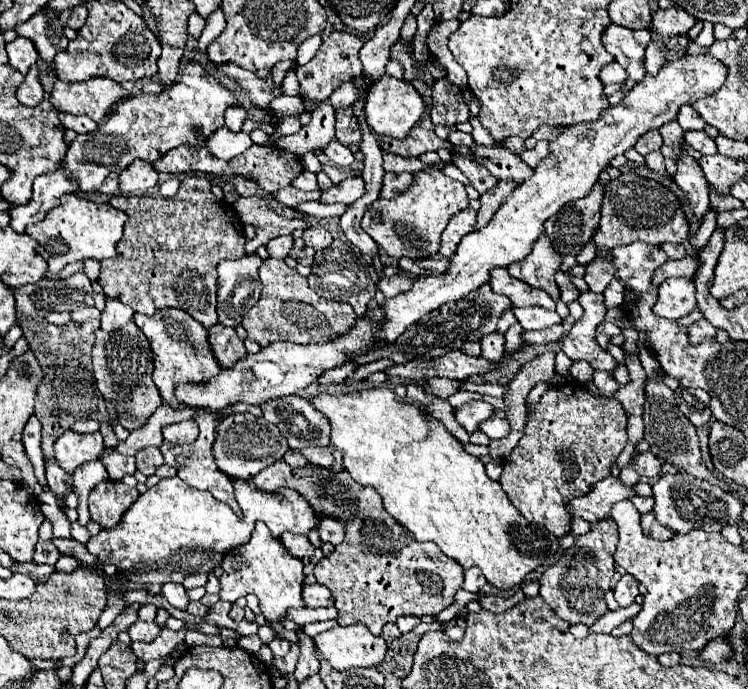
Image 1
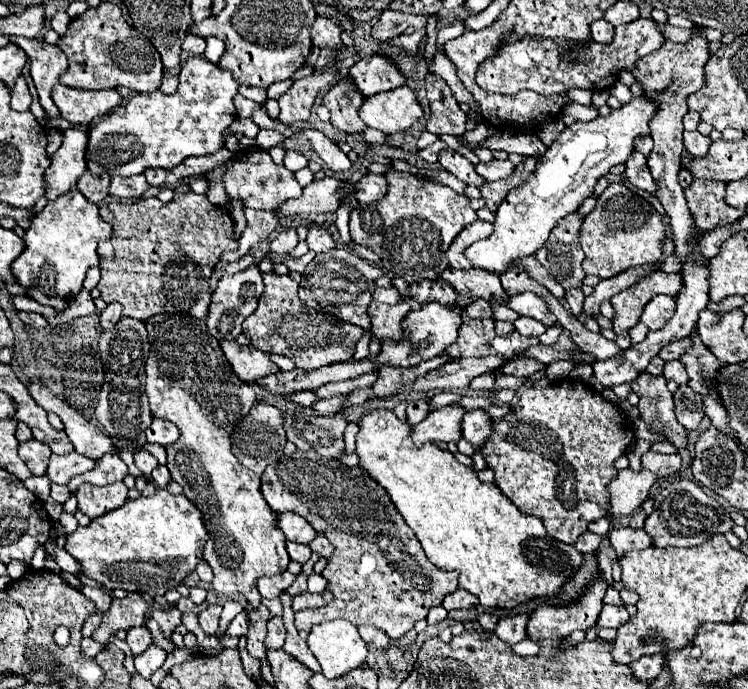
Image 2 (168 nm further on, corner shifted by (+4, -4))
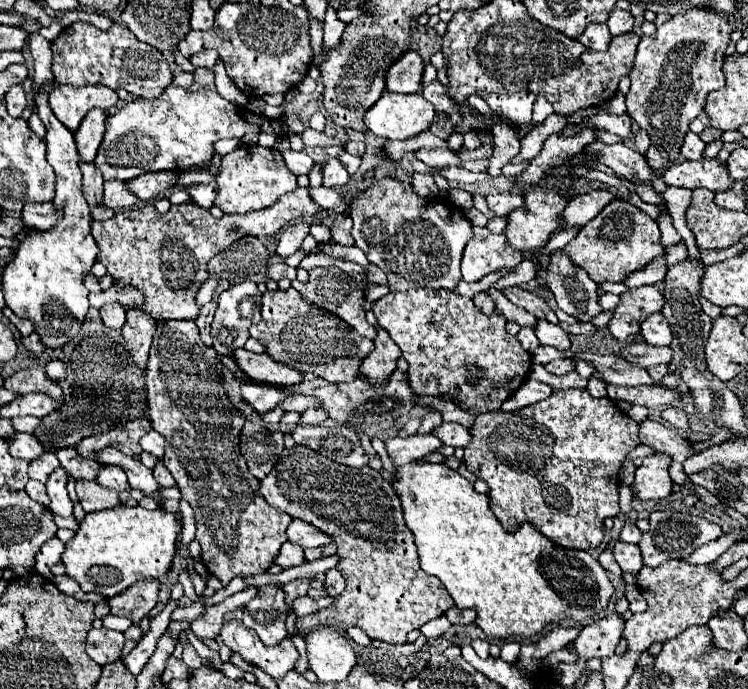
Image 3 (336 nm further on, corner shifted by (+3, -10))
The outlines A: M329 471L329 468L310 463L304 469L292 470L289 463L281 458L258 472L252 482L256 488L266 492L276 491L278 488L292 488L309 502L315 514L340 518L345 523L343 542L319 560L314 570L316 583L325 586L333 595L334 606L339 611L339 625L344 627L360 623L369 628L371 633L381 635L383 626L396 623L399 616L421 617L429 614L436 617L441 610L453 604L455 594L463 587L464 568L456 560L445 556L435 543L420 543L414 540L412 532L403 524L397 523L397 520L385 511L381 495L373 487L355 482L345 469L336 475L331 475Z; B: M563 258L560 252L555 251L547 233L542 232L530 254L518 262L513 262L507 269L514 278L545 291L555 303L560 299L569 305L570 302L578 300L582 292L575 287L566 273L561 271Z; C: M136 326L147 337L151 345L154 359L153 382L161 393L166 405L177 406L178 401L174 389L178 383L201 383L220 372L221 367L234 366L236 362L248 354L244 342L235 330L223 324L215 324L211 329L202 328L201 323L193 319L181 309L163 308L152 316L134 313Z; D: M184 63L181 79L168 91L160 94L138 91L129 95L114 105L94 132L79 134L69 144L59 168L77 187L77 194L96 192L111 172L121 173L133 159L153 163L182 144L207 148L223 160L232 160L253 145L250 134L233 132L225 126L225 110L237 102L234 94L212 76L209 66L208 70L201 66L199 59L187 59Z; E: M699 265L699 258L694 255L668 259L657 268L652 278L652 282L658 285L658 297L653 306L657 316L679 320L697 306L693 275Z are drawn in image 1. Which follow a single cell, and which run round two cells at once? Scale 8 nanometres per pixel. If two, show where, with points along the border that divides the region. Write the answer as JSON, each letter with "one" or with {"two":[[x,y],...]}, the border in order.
{"A":"one","B":{"two":[[560,270],[555,275],[560,298]]},"C":{"two":[[208,329],[209,351],[221,366]]},"D":{"two":[[224,126],[216,127],[207,133],[196,127],[193,130],[193,134],[202,146]]},"E":{"two":[[692,279],[689,277],[672,276],[663,279],[657,284]]}}

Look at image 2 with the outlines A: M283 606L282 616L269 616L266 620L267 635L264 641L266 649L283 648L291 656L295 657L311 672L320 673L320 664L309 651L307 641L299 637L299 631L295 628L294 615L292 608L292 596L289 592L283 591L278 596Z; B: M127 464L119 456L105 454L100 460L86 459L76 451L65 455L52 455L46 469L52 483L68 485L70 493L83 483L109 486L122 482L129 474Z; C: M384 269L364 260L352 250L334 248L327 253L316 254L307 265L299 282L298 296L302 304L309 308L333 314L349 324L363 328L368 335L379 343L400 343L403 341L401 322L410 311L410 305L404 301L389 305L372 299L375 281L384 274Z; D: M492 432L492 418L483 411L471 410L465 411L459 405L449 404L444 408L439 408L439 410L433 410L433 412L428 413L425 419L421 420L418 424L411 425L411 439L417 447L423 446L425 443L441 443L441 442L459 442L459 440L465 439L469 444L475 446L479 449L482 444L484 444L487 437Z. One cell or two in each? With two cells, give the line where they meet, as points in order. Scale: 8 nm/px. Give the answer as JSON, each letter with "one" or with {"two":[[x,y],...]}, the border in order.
{"A":{"two":[[282,616],[281,619],[285,631],[283,647]]},"B":{"two":[[95,461],[91,468],[75,475],[68,484]]},"C":{"two":[[371,298],[366,308],[366,313],[370,320],[368,330]]},"D":{"two":[[465,411],[460,419],[462,438]]}}

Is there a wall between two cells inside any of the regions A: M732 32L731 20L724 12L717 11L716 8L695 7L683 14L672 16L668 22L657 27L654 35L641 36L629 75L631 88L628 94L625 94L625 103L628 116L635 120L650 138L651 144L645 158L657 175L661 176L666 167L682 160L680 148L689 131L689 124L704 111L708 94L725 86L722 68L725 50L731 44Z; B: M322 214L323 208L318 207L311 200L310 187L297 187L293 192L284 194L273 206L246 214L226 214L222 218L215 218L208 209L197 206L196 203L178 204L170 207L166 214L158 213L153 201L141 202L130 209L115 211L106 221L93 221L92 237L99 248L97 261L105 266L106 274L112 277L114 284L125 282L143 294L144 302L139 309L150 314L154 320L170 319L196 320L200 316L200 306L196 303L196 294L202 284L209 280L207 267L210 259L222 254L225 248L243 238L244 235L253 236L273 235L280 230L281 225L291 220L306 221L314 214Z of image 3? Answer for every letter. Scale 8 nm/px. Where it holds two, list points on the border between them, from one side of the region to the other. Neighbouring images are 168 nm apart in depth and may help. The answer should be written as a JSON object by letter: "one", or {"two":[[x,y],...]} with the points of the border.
{"A":"one","B":"one"}

